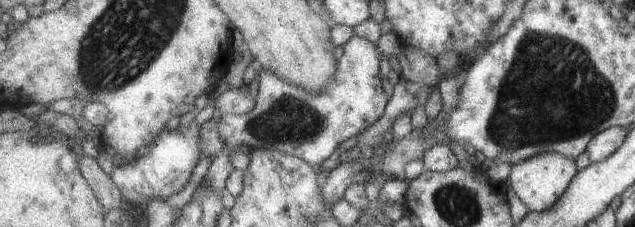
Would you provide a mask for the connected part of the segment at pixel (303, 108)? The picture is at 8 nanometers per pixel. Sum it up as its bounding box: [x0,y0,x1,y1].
[218,34,388,166]

